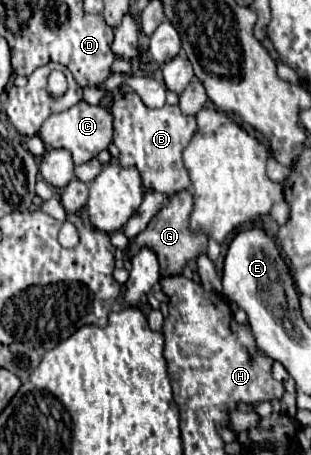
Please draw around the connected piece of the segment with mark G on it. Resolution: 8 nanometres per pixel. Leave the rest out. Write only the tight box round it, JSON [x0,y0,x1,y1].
[129,190,207,276]

